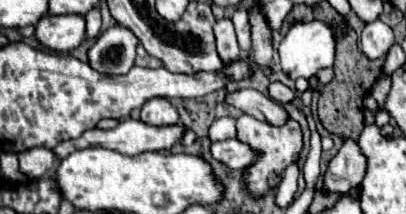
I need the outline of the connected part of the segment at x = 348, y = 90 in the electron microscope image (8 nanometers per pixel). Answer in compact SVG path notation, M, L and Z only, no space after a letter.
M347 30L343 38L339 38L337 44L337 56L335 56L335 78L319 88L321 98L319 98L319 106L317 106L317 114L319 120L323 124L323 128L331 134L339 134L343 138L353 138L359 140L359 134L363 130L363 96L371 90L373 82L377 80L377 76L381 74L385 58L377 58L377 60L369 60L367 56L363 56L357 48L357 34L353 30Z

